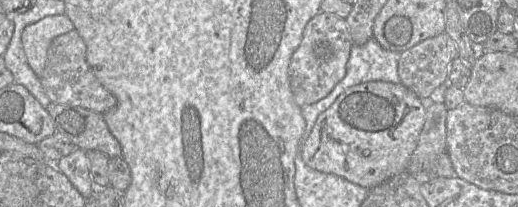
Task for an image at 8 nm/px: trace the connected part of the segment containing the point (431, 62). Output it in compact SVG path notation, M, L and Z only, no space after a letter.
M446 32L427 38L401 53L401 83L419 98L429 97L435 88L448 83L450 63L457 56L456 43Z

